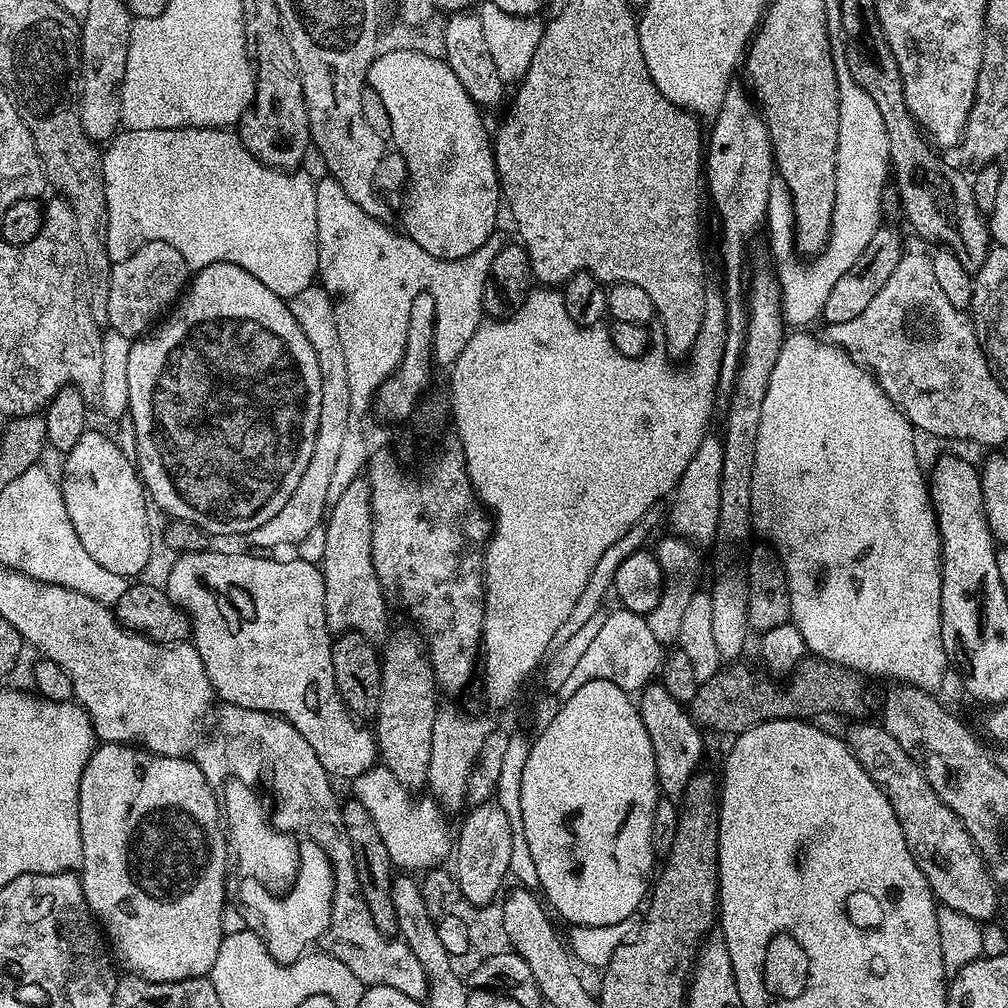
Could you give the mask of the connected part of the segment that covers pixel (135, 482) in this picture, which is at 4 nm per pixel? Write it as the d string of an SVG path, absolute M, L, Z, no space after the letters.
M85 430L78 442L63 457L64 480L59 481L66 502L66 514L86 546L86 554L106 566L110 574L136 578L152 556L152 528L148 525L150 500L137 465L111 440L100 432Z

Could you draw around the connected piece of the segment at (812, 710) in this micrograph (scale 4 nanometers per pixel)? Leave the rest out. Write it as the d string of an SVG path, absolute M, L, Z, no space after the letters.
M808 654L791 673L792 681L785 688L775 688L767 675L759 676L748 668L736 667L740 666L725 667L697 687L690 715L701 729L739 734L771 720L820 718L816 716L824 716L827 712L836 716L856 716L852 718L867 717L864 715L868 712L869 681L852 668L842 668Z

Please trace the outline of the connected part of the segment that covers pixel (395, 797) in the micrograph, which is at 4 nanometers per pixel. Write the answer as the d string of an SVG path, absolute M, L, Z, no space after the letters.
M383 766L367 768L364 773L351 781L350 788L356 791L353 792L354 798L358 802L362 802L362 806L366 806L366 810L370 810L370 818L374 818L374 826L378 826L378 834L382 834L382 842L386 845L386 850L397 869L420 868L419 870L427 870L443 865L447 856L449 859L454 844L450 836L448 840L448 824L444 821L445 813L439 804L432 808L435 800L424 798L423 800L412 801L413 793L404 788L402 782L398 782L398 778L394 778L394 774L390 774L390 770Z

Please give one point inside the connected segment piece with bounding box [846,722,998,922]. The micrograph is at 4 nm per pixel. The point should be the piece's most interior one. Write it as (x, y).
(958, 877)

